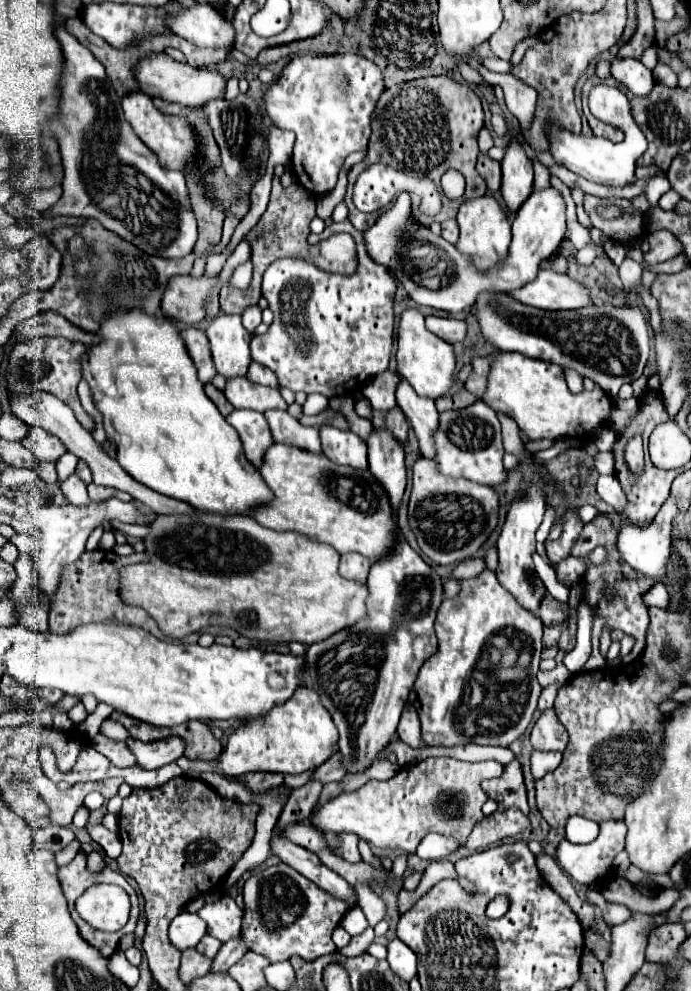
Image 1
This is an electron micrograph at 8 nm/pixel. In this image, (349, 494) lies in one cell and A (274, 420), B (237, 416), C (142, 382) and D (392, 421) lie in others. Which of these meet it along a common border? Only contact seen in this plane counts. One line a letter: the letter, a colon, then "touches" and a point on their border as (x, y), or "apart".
A: touches (297, 447)
B: touches (264, 452)
C: touches (268, 489)
D: apart

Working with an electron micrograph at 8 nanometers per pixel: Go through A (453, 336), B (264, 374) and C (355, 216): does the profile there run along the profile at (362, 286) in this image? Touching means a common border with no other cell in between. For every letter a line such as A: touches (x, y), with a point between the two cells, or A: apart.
A: apart
B: touches (268, 368)
C: touches (353, 225)

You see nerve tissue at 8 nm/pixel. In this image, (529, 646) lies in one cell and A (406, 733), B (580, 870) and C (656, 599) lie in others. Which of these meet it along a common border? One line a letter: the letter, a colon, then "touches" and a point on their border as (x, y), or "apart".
A: touches (420, 724)
B: apart
C: apart

